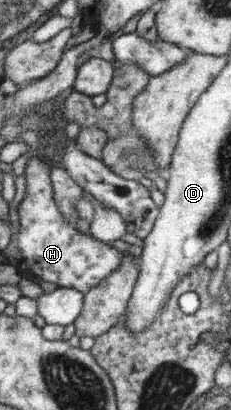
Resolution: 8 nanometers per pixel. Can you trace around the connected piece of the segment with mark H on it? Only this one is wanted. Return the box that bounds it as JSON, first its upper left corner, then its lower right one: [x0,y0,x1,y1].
[16,156,128,295]

